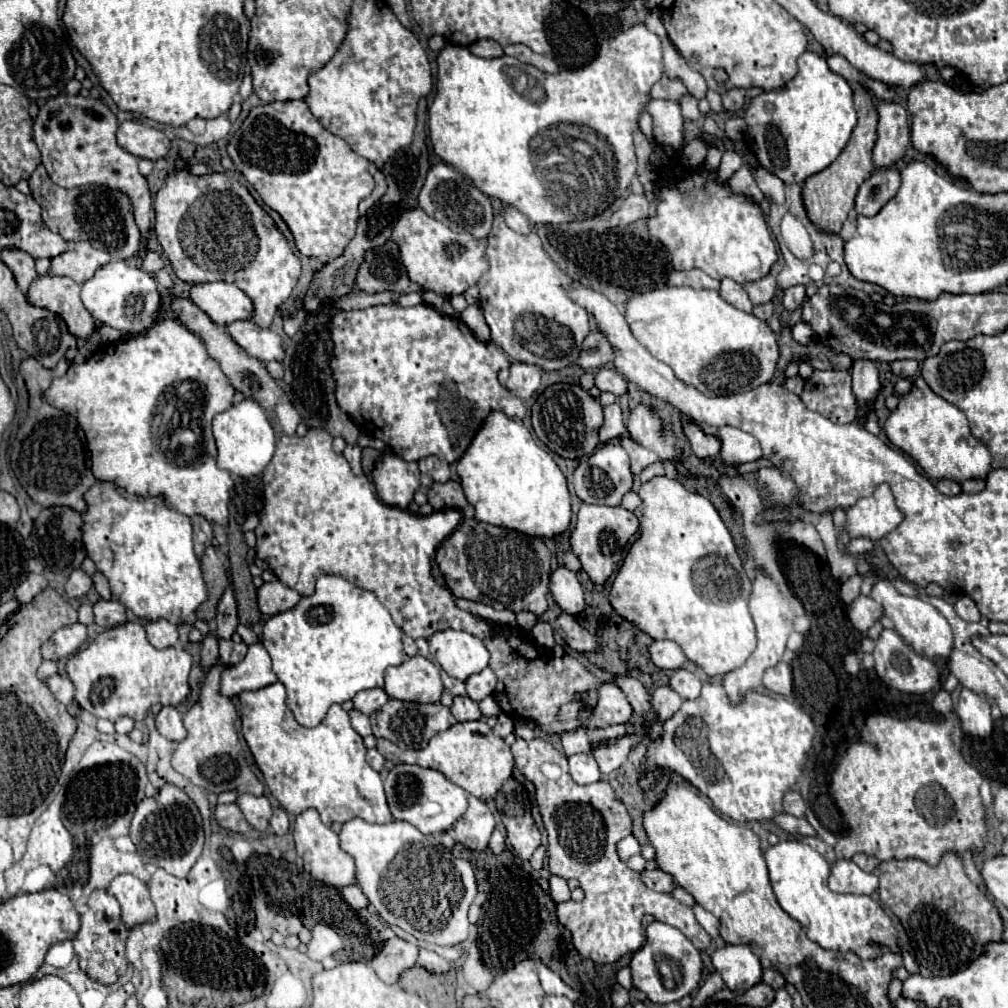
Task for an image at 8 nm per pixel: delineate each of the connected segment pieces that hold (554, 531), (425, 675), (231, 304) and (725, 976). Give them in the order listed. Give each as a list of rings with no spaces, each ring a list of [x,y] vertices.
[[[491,411],[483,427],[475,433],[469,447],[457,461],[457,473],[461,477],[463,491],[467,495],[467,501],[475,507],[475,519],[499,527],[511,527],[517,531],[523,531],[527,535],[539,535],[539,537],[555,537],[563,533],[571,523],[571,499],[567,491],[565,475],[561,473],[555,459],[543,451],[529,429],[519,419],[511,419],[501,411]]]
[[[417,655],[385,671],[385,691],[393,699],[437,703],[443,693],[439,669],[433,661]]]
[[[233,283],[193,285],[191,301],[197,303],[219,325],[239,319],[249,321],[253,317],[253,301]]]
[[[725,945],[711,955],[715,971],[733,993],[745,993],[761,981],[761,963],[747,945]]]

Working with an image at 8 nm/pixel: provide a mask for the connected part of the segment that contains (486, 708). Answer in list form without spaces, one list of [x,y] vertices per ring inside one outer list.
[[[493,697],[483,699],[483,701],[479,703],[479,707],[481,707],[483,717],[491,717],[491,715],[499,715],[499,713],[501,713],[501,707],[495,703],[495,699],[493,699]]]

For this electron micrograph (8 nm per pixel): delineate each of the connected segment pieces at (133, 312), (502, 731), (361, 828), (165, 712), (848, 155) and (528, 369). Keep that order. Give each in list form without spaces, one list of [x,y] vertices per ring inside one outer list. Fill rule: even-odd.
[[[109,261],[101,269],[97,269],[95,275],[83,283],[81,301],[95,321],[111,325],[123,333],[139,333],[151,327],[153,321],[159,317],[161,309],[161,295],[155,277],[141,271],[139,267],[127,265],[125,261]]]
[[[501,713],[501,715],[497,717],[497,725],[493,727],[493,731],[495,731],[495,735],[499,735],[499,737],[507,737],[509,733],[513,733],[513,719],[511,719],[509,715]]]
[[[351,819],[343,823],[339,833],[341,847],[357,863],[357,885],[369,897],[371,905],[377,909],[383,921],[389,925],[401,927],[417,939],[435,943],[435,945],[459,945],[469,937],[469,919],[467,909],[477,895],[477,883],[473,867],[465,859],[451,855],[447,847],[441,845],[439,837],[423,835],[417,827],[407,821],[393,821],[387,825],[371,825],[363,819]]]
[[[171,705],[161,707],[161,711],[155,715],[155,723],[157,723],[157,731],[171,741],[183,741],[187,737],[187,731],[181,721],[181,713]]]
[[[857,85],[853,91],[853,101],[857,109],[857,125],[853,129],[853,135],[847,147],[827,169],[811,175],[803,185],[803,201],[805,201],[807,213],[811,221],[823,231],[841,231],[841,225],[847,219],[847,213],[855,207],[855,195],[857,195],[859,185],[875,169],[873,159],[871,159],[871,151],[877,141],[877,121],[879,121],[877,111],[875,111],[875,99],[863,85]]]
[[[513,363],[509,367],[507,387],[521,399],[529,399],[541,383],[541,369],[527,363]]]

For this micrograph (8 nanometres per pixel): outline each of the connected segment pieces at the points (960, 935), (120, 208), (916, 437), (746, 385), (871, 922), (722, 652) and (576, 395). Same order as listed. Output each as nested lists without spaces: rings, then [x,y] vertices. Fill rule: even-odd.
[[[947,851],[935,867],[921,859],[891,859],[879,863],[873,873],[879,877],[881,903],[899,917],[917,961],[925,965],[931,975],[941,977],[963,971],[971,959],[983,953],[989,941],[1003,937],[1003,921],[997,907],[965,875],[961,857],[953,851]]]
[[[39,165],[31,177],[29,177],[29,187],[33,199],[41,205],[43,209],[43,223],[55,231],[55,225],[59,229],[59,235],[65,241],[89,241],[95,249],[107,251],[113,257],[119,259],[131,259],[139,251],[139,227],[135,225],[133,219],[133,207],[131,199],[121,193],[119,189],[109,189],[109,187],[97,187],[97,185],[83,185],[75,189],[63,189],[55,185],[45,167]]]
[[[917,377],[911,391],[901,397],[897,409],[889,415],[885,423],[885,433],[889,441],[911,455],[929,479],[953,479],[963,483],[967,479],[987,479],[991,471],[991,455],[979,439],[969,431],[967,417],[955,405],[947,403],[927,387],[927,383]]]
[[[665,287],[647,295],[633,295],[625,307],[631,333],[651,355],[667,363],[679,379],[699,387],[705,395],[733,395],[769,383],[779,359],[777,335],[767,321],[757,319],[721,299],[717,291],[693,287]]]
[[[783,839],[765,849],[765,861],[779,905],[795,921],[807,927],[807,935],[811,941],[819,943],[823,949],[853,951],[863,959],[871,959],[875,955],[881,955],[883,951],[899,953],[895,935],[897,929],[889,915],[881,909],[881,905],[869,895],[845,895],[831,891],[827,887],[831,867],[825,857],[821,857],[807,843],[801,843],[797,839]],[[871,943],[883,947],[875,947]]]
[[[665,475],[643,483],[639,497],[643,503],[635,509],[635,515],[641,523],[641,535],[629,547],[615,575],[609,593],[613,609],[653,639],[677,641],[687,659],[697,663],[709,677],[725,675],[741,667],[755,651],[755,625],[747,607],[753,585],[741,567],[729,529],[707,497],[687,491],[679,481]]]
[[[555,383],[539,393],[533,403],[533,429],[535,435],[555,453],[569,459],[583,459],[591,455],[599,443],[599,427],[603,425],[603,407],[579,385]]]

